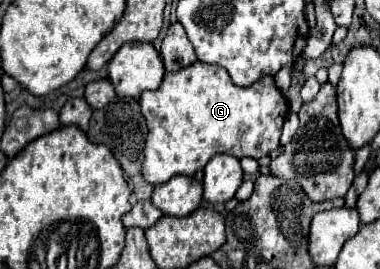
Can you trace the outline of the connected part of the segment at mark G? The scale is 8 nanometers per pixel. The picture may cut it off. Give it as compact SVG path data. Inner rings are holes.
M195 62L183 70L167 72L157 90L145 90L141 94L139 106L149 126L149 134L145 142L143 178L151 184L161 184L177 174L193 176L197 170L203 170L209 158L215 154L231 154L235 158L269 156L269 152L279 148L281 128L289 112L287 100L277 88L273 76L263 76L253 86L241 88L233 84L225 68L205 62Z

